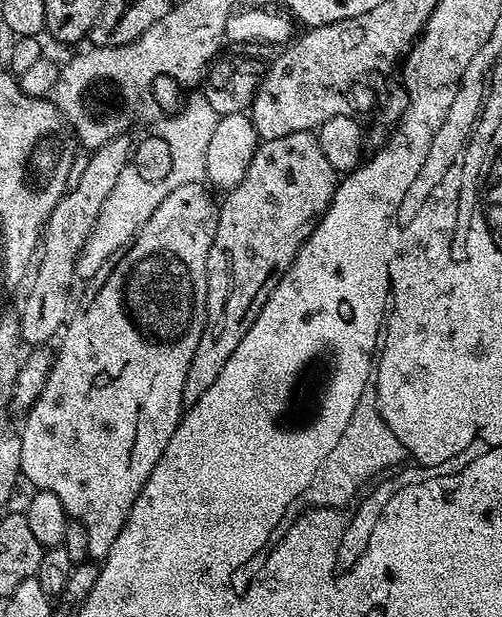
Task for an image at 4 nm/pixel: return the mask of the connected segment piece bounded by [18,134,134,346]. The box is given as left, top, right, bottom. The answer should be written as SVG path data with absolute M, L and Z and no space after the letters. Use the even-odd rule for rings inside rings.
M125 134L114 138L110 142L106 142L102 147L95 149L91 153L92 156L84 164L84 169L75 177L74 183L65 191L64 196L54 206L54 210L48 215L48 221L44 223L42 231L42 247L38 252L38 259L34 264L34 275L31 277L30 283L27 285L28 293L24 296L18 308L18 315L21 326L21 338L23 343L28 346L44 346L49 342L48 339L52 335L55 337L57 333L65 327L66 321L69 319L68 312L68 291L74 285L74 277L76 275L76 259L82 250L82 246L86 242L86 238L90 238L90 234L94 230L94 226L98 222L98 214L102 210L102 206L106 202L106 198L110 198L110 190L114 190L114 185L118 183L118 174L122 174L124 168L129 167L130 153L134 147L134 140L131 135Z

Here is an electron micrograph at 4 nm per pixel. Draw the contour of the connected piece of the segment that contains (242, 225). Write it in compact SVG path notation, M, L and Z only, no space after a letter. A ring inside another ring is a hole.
M311 131L263 141L257 147L254 158L250 158L250 166L246 166L242 182L227 189L225 196L228 197L221 199L218 204L218 230L206 262L206 318L202 338L198 338L198 350L194 350L194 358L190 358L190 370L186 370L185 405L198 402L198 398L202 398L202 394L214 386L214 378L218 378L222 366L226 366L226 358L230 358L230 354L234 354L234 346L246 338L246 330L254 326L254 318L258 318L262 306L266 306L266 298L270 298L294 262L298 250L308 241L316 223L324 217L336 193L337 183L338 173L334 166L330 166L326 154L322 154L319 135Z

